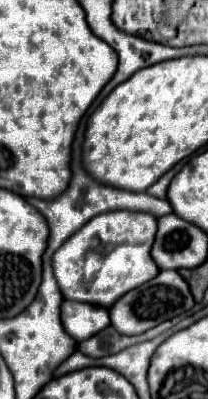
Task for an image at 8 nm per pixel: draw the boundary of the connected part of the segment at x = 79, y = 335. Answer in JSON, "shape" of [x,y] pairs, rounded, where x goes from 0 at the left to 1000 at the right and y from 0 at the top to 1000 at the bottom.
{"shape":[[[313,752],[293,762],[293,807],[313,832],[389,857],[524,817],[524,777],[457,762]]]}

